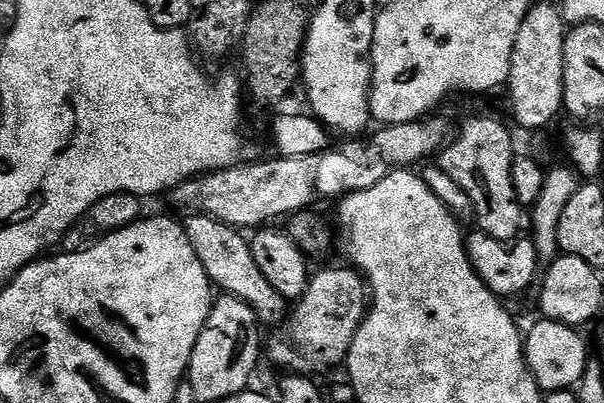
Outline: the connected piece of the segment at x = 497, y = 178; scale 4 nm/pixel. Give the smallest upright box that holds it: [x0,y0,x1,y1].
[436,118,524,242]

